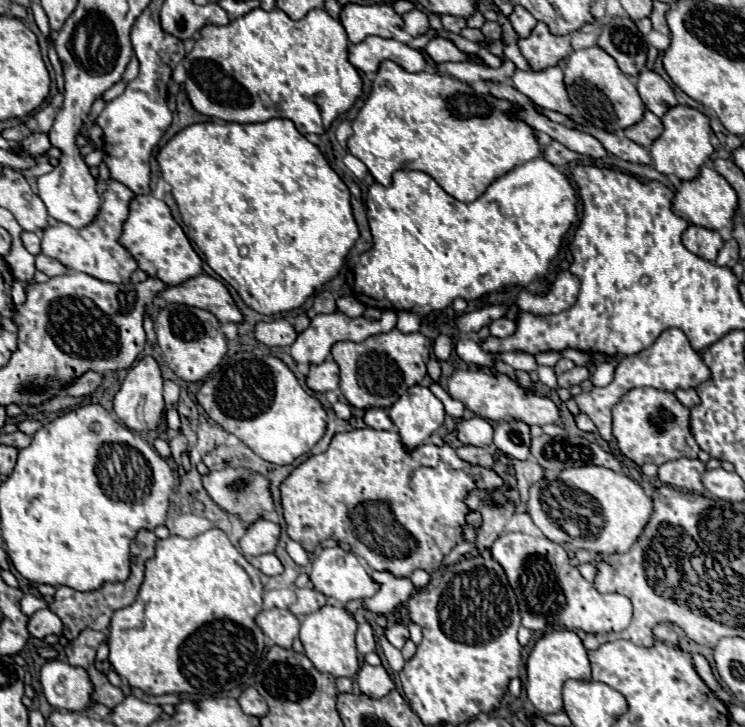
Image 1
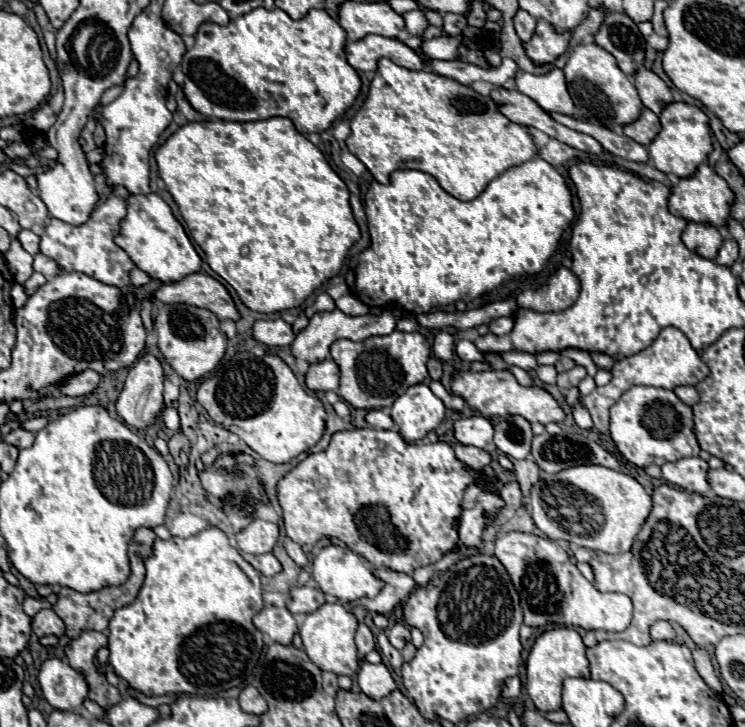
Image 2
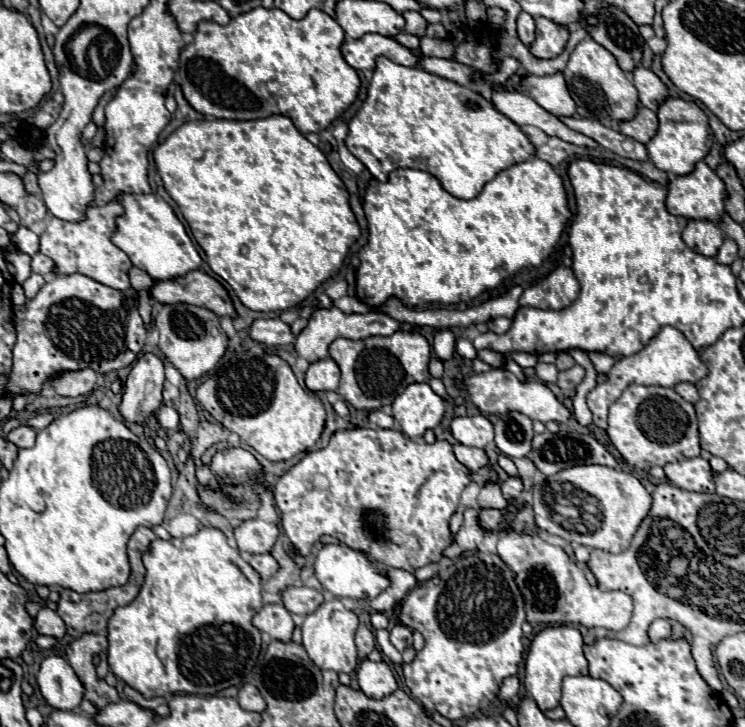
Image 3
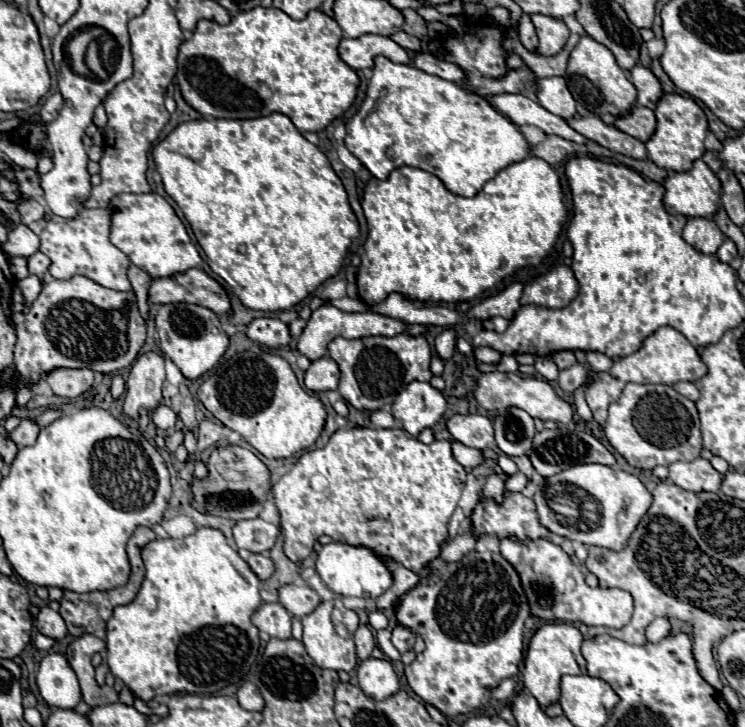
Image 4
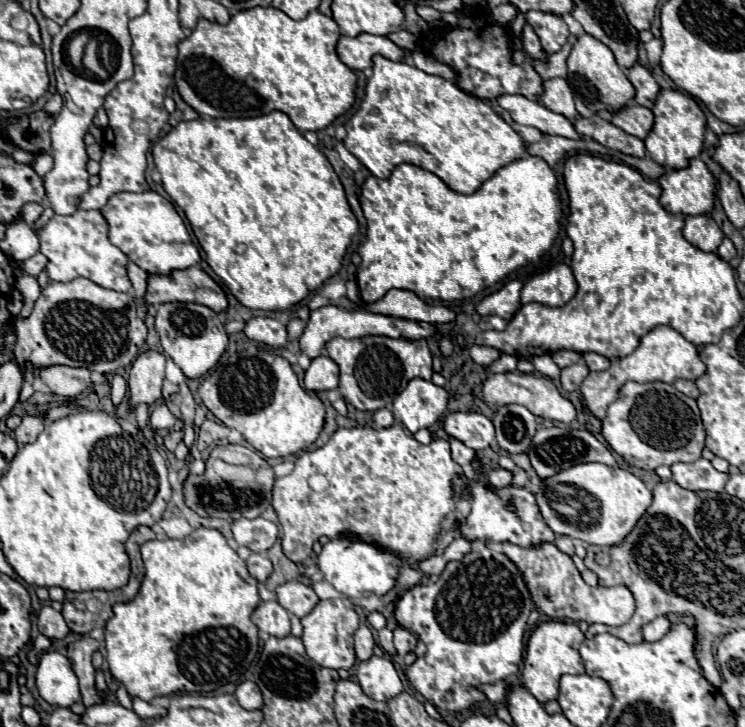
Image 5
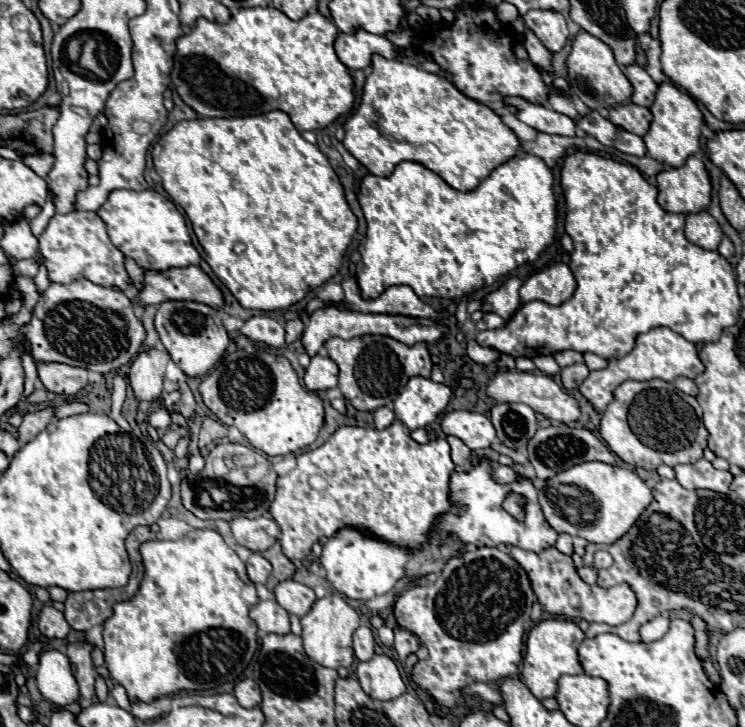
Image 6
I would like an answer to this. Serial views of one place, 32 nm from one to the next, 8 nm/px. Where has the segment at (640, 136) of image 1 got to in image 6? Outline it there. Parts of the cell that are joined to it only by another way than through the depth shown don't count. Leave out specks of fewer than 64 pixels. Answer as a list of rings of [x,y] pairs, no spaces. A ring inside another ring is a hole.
[[[624,102],[620,106],[614,106],[610,108],[610,122],[632,132],[632,134],[638,134],[638,136],[644,136],[648,126],[650,126],[650,120],[652,120],[652,114],[648,108],[644,106],[636,106],[632,102]]]

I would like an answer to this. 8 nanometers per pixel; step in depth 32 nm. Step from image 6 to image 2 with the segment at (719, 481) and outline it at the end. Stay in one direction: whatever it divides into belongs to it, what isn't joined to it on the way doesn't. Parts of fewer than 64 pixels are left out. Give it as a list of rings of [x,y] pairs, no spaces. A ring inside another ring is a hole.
[[[682,458],[662,466],[662,478],[688,492],[708,494],[708,462],[702,458]]]

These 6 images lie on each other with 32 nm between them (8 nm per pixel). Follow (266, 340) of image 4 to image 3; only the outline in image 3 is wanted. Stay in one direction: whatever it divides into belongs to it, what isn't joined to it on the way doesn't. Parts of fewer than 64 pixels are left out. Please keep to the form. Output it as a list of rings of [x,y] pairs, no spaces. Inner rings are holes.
[[[260,318],[250,326],[250,338],[266,346],[286,346],[294,342],[290,326],[280,318]]]

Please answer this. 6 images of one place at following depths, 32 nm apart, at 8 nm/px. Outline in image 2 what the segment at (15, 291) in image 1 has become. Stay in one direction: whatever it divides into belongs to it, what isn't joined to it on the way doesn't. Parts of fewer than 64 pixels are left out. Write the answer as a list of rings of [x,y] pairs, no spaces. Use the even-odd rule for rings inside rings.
[[[17,282],[13,284],[11,289],[11,298],[12,304],[15,308],[20,308],[26,303],[28,296],[22,284],[19,284]]]

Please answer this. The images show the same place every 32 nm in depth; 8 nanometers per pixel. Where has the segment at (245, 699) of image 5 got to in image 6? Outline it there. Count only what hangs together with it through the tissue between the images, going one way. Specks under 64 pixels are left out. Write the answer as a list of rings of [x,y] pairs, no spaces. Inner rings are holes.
[[[246,678],[246,680],[238,682],[234,686],[234,696],[238,698],[240,706],[244,706],[244,708],[254,708],[254,706],[258,706],[262,702],[260,688],[252,678]]]

